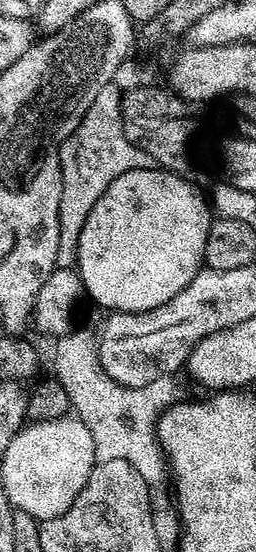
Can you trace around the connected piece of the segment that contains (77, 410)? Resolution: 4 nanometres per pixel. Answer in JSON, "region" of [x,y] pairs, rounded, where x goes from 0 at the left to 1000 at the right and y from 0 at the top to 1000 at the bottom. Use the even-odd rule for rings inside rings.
{"region":[[[277,601],[258,603],[250,611],[227,612],[211,620],[211,625],[211,688],[234,690],[254,701],[254,708],[277,725],[289,754],[305,761],[324,763],[332,774],[348,774],[348,781],[363,788],[375,826],[406,835],[422,835],[426,832],[488,832],[488,839],[504,839],[520,846],[520,853],[535,853],[551,861],[551,868],[566,868],[566,875],[582,882],[590,924],[605,935],[605,949],[703,951],[691,917],[672,895],[660,891],[660,844],[645,833],[637,815],[621,810],[621,790],[605,786],[605,774],[617,768],[629,737],[680,728],[703,717],[703,714],[695,716],[699,697],[684,692],[688,685],[668,679],[617,683],[609,690],[582,694],[566,701],[488,701],[473,694],[457,694],[395,665],[395,658],[387,656],[387,627],[367,601],[355,601],[340,609],[340,618],[309,618],[297,603],[293,618],[277,618]]]}

